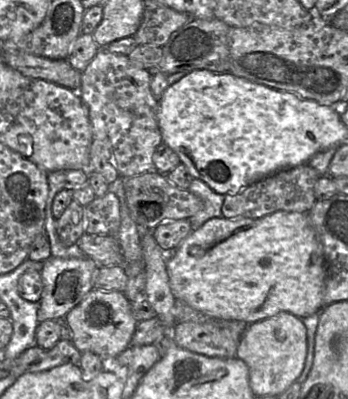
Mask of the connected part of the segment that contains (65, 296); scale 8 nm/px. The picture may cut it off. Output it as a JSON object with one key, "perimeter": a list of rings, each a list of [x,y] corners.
{"perimeter":[[[50,257],[41,270],[43,290],[38,322],[64,318],[93,289],[93,274],[98,268],[93,259]]]}

